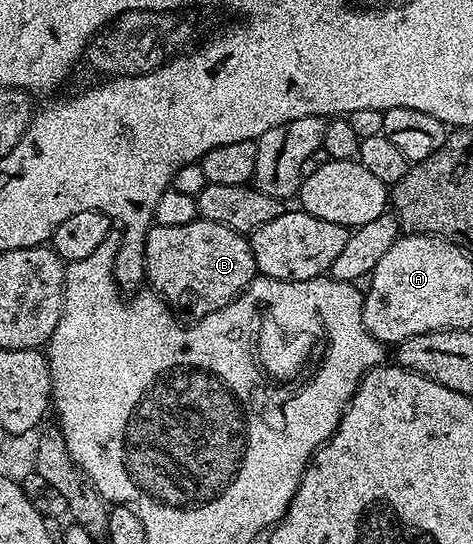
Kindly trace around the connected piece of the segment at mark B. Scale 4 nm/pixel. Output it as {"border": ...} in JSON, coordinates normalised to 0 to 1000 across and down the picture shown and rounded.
{"border":[[[416,399],[412,408],[374,412],[370,419],[323,412],[309,434],[304,507],[311,524],[321,524],[315,528],[366,572],[400,577],[400,586],[431,585],[444,574],[478,566],[522,533],[543,504],[531,443],[501,423],[478,419],[478,412],[452,412]]]}

